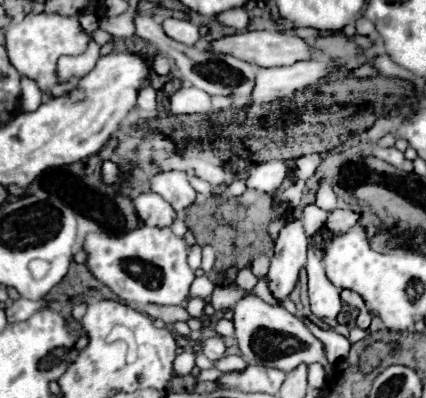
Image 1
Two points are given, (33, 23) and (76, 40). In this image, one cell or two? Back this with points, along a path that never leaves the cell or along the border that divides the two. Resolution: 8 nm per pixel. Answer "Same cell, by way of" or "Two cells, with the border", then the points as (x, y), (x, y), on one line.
Same cell, by way of (54, 24)

